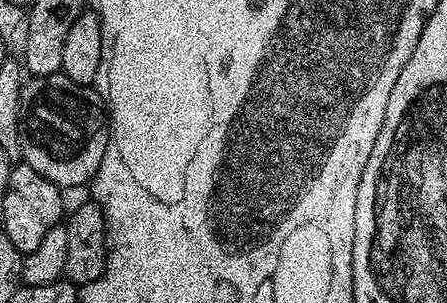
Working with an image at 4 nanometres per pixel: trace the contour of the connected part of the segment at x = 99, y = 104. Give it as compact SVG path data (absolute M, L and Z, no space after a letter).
M60 73L30 78L21 88L19 137L21 159L31 169L35 169L35 173L47 177L47 181L62 189L81 187L84 183L86 186L99 169L109 144L109 124L103 100L93 87L81 87Z

